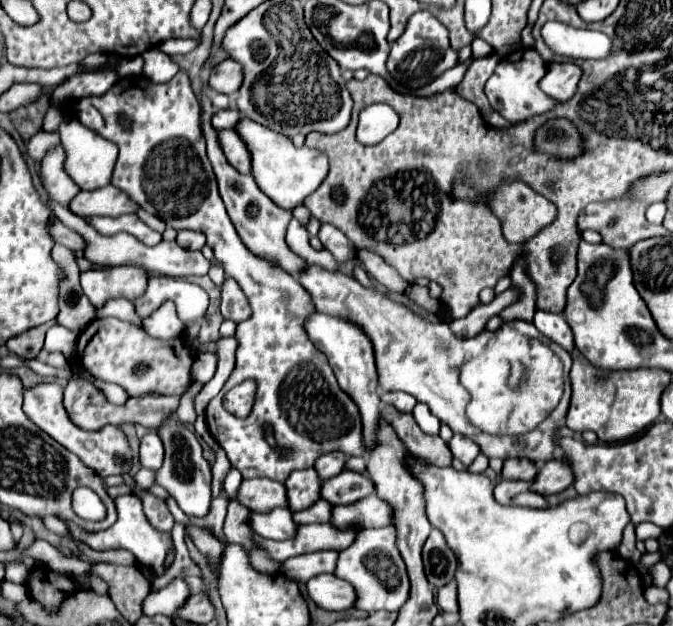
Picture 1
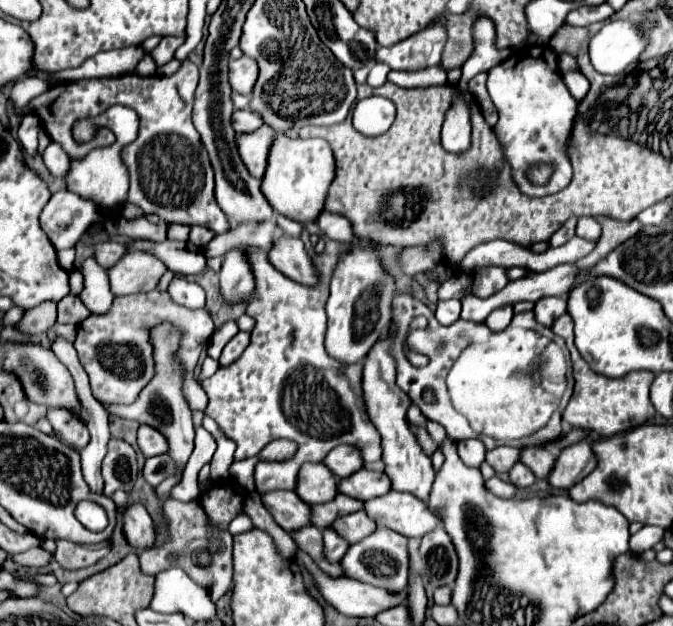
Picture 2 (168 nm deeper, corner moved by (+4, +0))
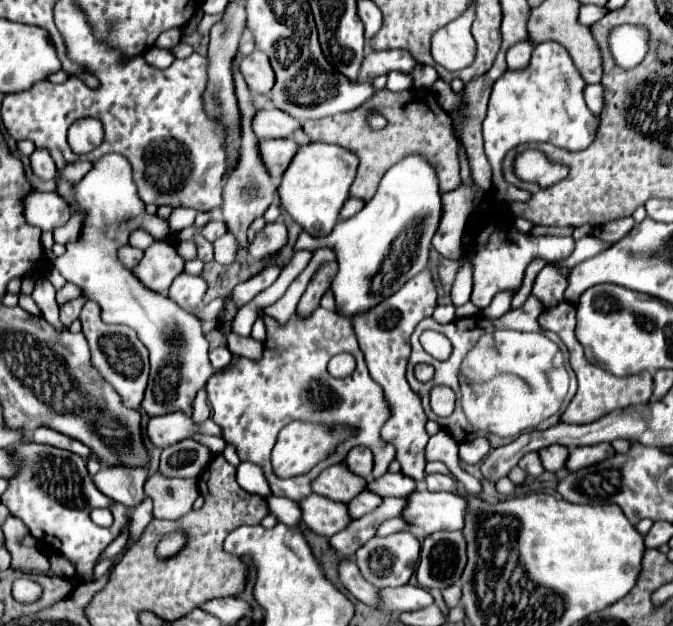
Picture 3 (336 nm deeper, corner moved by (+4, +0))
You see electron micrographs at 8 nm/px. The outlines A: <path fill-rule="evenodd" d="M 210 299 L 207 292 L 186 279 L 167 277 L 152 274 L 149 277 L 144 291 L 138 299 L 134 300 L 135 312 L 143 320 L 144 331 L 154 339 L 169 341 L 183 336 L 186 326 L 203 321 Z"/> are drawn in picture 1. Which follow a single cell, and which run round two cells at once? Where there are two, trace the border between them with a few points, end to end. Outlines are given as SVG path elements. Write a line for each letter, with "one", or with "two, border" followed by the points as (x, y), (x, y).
A: two, border (143, 320), (166, 301), (171, 301), (174, 304), (176, 316), (185, 326)

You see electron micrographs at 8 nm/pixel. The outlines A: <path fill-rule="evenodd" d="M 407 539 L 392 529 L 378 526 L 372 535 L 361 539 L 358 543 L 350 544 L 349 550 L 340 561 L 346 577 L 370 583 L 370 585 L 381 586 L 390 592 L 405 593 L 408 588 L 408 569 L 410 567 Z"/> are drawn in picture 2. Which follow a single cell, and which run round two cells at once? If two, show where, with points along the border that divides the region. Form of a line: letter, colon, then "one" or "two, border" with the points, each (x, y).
A: one

